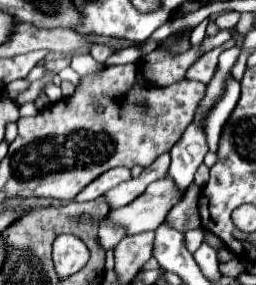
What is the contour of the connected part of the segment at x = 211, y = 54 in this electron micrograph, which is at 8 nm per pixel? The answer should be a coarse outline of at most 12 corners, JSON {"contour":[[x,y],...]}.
{"contour":[[232,37],[204,53],[186,73],[186,79],[208,83],[224,49],[235,46]]}

